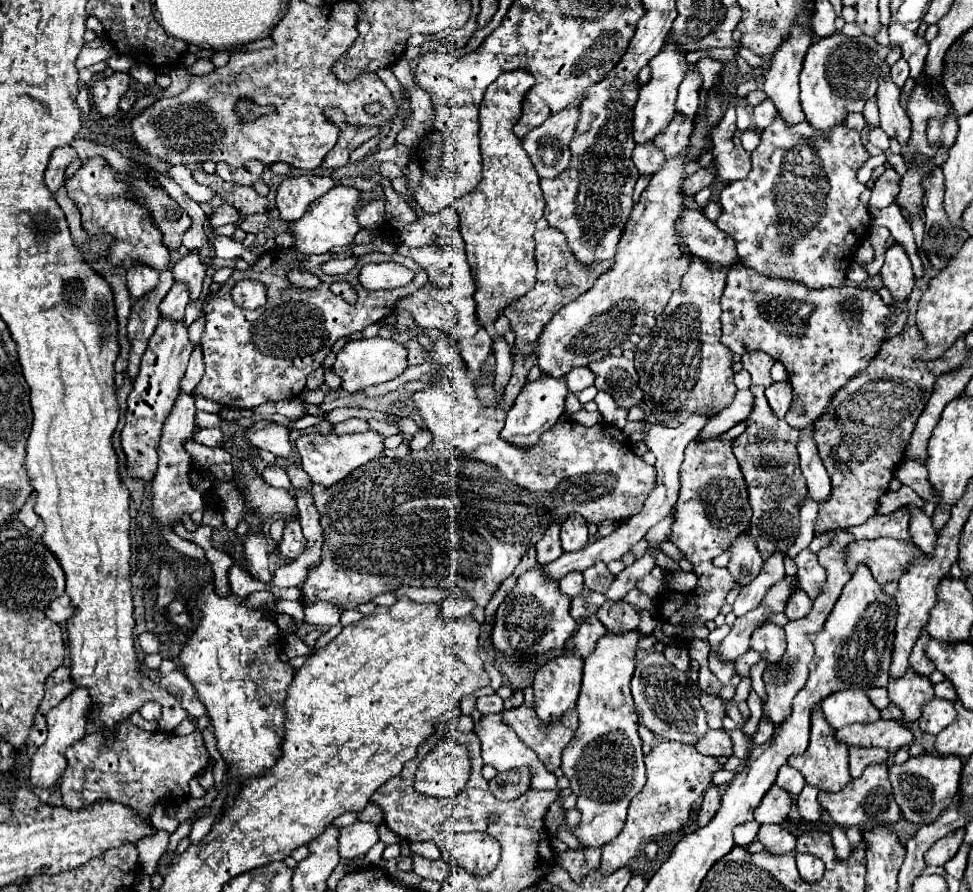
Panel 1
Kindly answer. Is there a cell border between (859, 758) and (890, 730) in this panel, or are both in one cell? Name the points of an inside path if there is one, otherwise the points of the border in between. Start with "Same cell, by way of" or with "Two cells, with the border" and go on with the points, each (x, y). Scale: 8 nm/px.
Two cells, with the border (849, 748), (877, 747), (888, 749), (888, 751), (890, 752)

